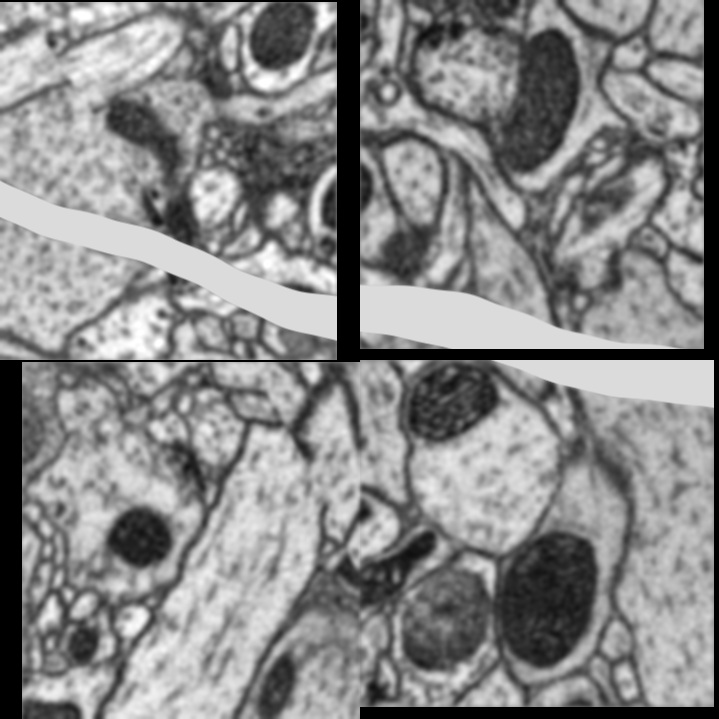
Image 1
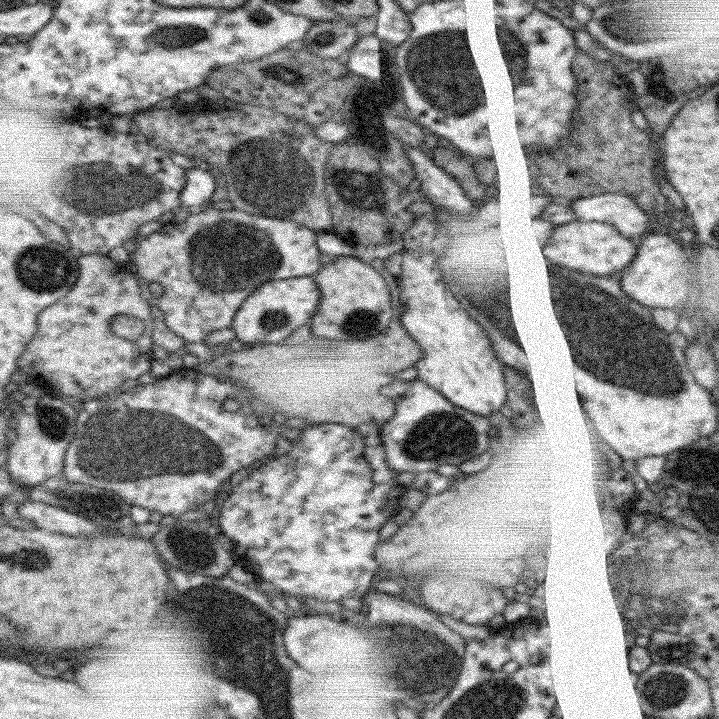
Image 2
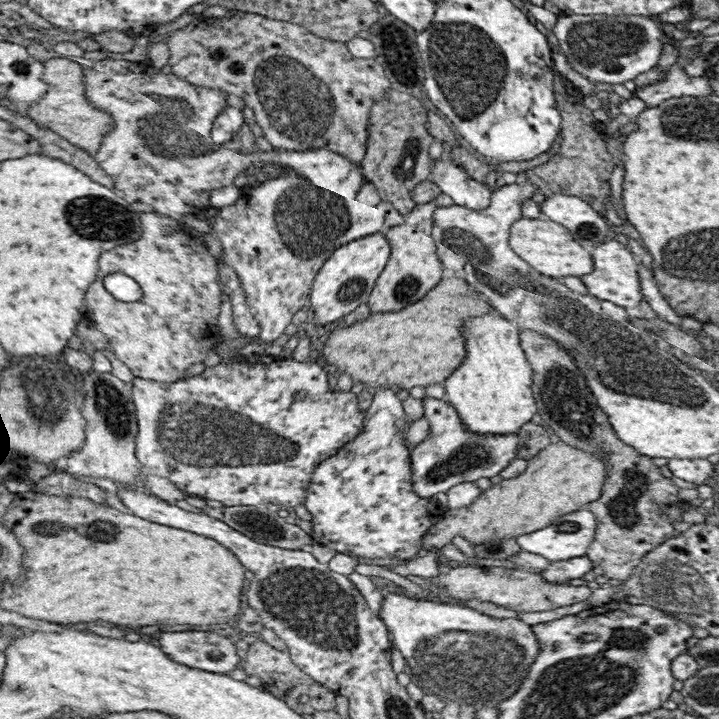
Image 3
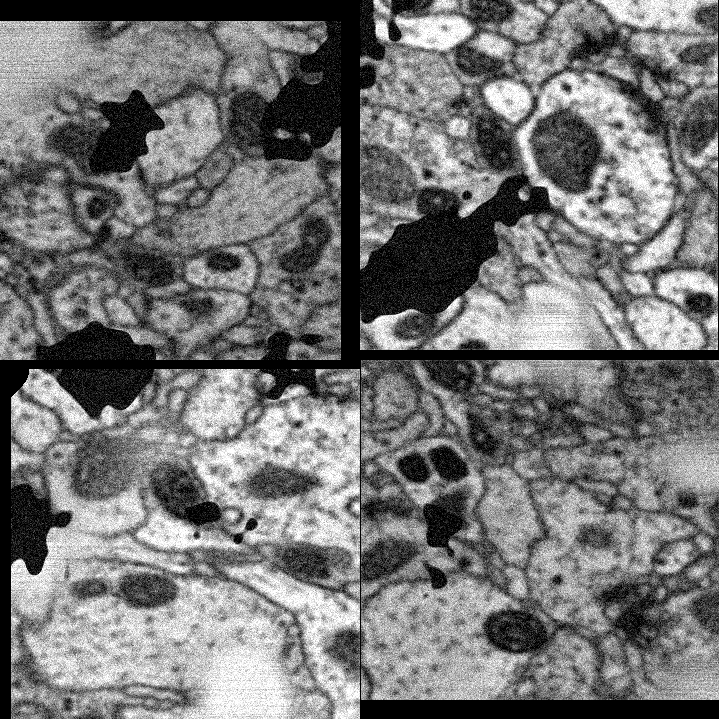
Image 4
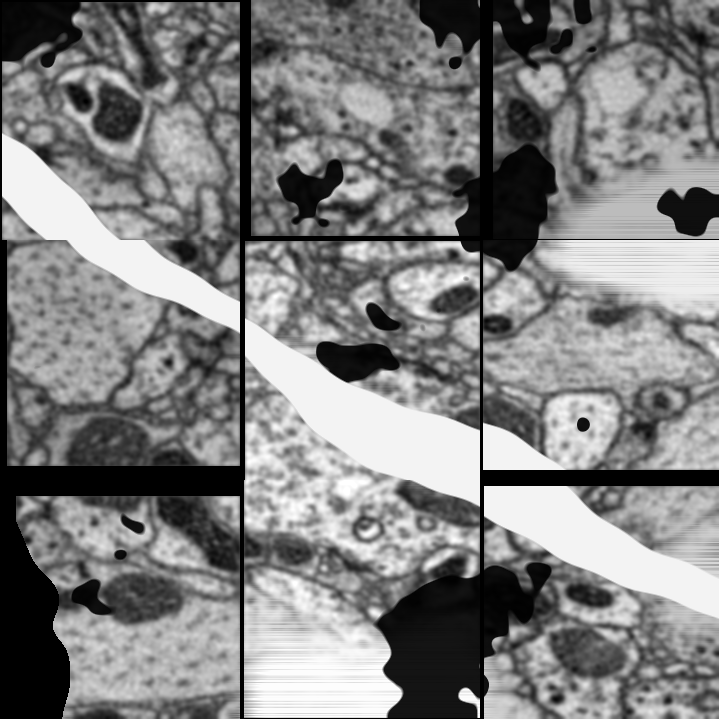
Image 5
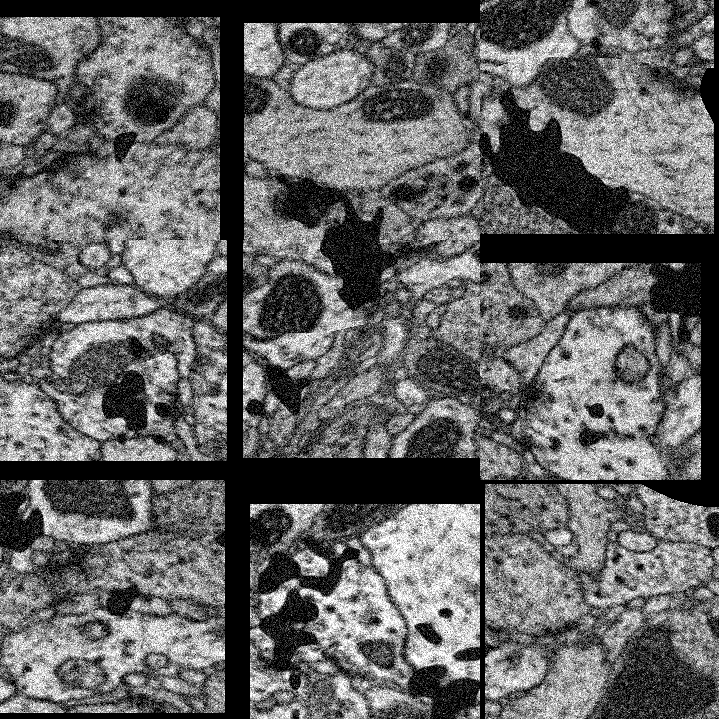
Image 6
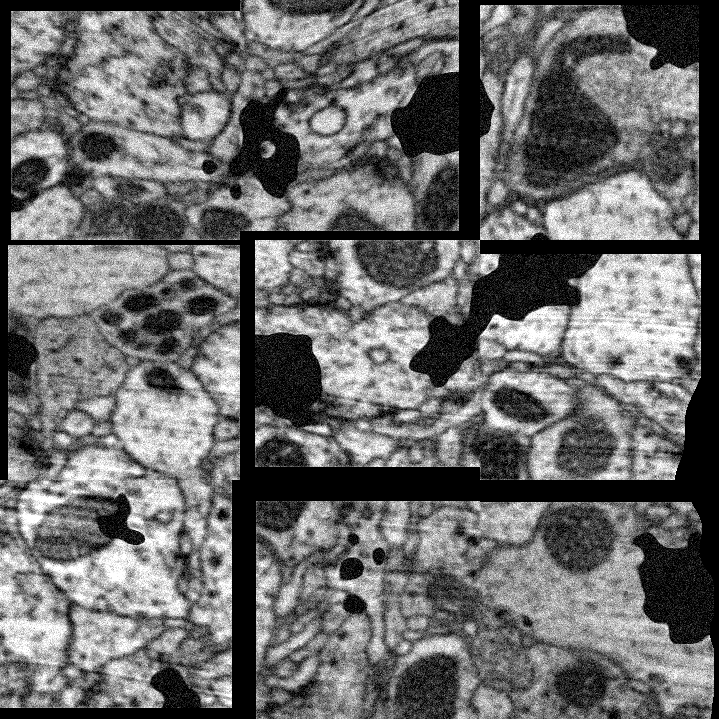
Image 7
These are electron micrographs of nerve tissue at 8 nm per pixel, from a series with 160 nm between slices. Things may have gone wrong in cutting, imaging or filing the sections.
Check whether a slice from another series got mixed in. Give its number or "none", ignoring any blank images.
1

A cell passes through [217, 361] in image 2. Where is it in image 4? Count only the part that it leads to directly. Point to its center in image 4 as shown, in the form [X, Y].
[157, 57]

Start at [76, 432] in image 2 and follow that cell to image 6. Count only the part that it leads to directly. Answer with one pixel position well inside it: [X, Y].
[106, 234]

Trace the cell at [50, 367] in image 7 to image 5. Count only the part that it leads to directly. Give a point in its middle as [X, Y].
[631, 443]

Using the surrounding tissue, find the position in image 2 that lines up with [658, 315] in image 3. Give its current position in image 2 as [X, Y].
[706, 312]

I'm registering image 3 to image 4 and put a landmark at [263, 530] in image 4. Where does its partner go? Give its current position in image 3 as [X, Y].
[206, 486]

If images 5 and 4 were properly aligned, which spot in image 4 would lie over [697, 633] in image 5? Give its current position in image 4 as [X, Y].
[316, 298]

